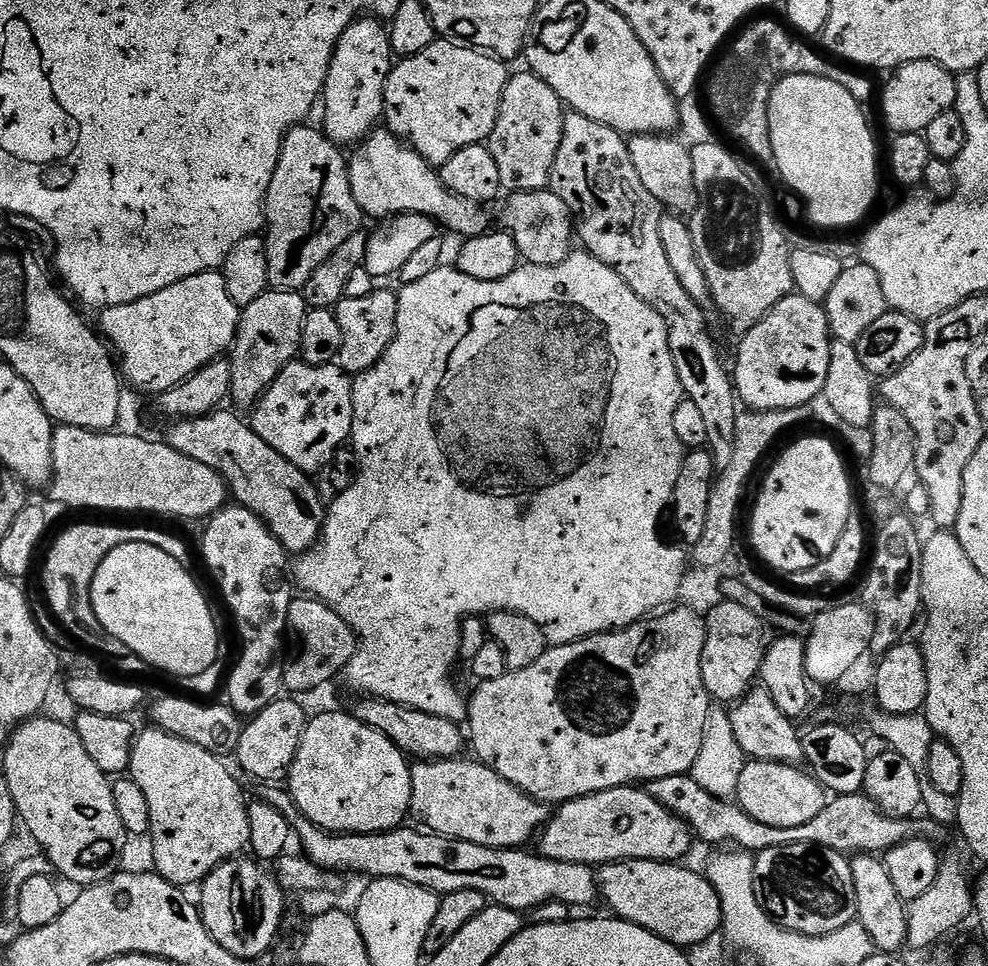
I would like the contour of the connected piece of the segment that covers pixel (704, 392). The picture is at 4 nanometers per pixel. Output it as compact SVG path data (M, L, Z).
M565 111L564 129L562 130L562 146L558 146L558 158L554 158L552 167L552 182L550 191L558 194L562 202L571 210L576 221L575 231L578 233L583 247L594 258L606 262L619 276L638 294L640 298L662 318L668 327L670 338L670 354L674 354L674 370L678 370L678 378L684 387L687 399L698 406L699 412L704 416L706 434L708 435L707 447L710 449L712 459L717 465L723 466L731 462L732 447L734 446L735 418L738 413L738 397L734 387L730 368L724 365L720 357L720 348L708 329L708 320L704 317L701 305L690 294L686 294L686 286L678 282L678 274L670 267L666 258L666 250L662 246L662 205L646 186L642 186L642 178L638 178L638 170L634 170L634 162L630 158L628 140L621 133L614 131L610 126L594 122L583 116L581 112Z

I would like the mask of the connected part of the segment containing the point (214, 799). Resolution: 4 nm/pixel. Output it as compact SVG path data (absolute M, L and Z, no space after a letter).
M163 727L148 728L137 735L132 744L132 757L128 772L130 779L142 786L146 802L150 805L150 835L153 840L155 871L162 878L177 886L199 885L220 864L239 857L240 851L248 848L250 838L249 801L244 800L244 792L238 781L232 777L221 757L178 738Z

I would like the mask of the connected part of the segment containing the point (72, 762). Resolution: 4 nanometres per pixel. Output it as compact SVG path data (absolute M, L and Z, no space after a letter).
M33 718L20 725L12 733L12 739L7 748L3 749L4 764L2 770L6 774L6 782L10 786L10 798L14 798L19 819L28 827L28 832L34 839L40 843L39 851L48 857L52 863L53 869L59 871L68 880L73 880L76 886L87 886L90 884L100 884L103 880L109 880L121 871L120 863L122 862L123 851L126 847L129 837L128 831L122 826L122 818L118 818L118 806L114 806L114 794L112 793L113 781L102 770L98 770L98 762L86 754L86 746L82 746L82 738L78 738L75 727L71 723L63 724L60 720L44 720L45 718Z

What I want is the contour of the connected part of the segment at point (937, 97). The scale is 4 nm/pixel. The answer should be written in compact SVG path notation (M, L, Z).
M915 60L901 64L891 73L884 88L884 120L893 133L919 132L921 134L938 118L938 114L953 111L956 103L956 76L940 64L929 60Z

